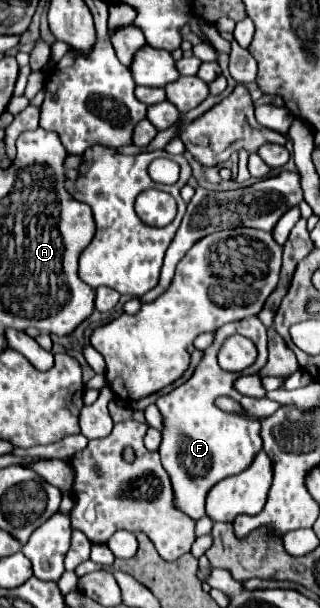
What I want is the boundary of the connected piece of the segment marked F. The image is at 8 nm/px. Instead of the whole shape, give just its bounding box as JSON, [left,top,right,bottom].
[157,316,279,520]

